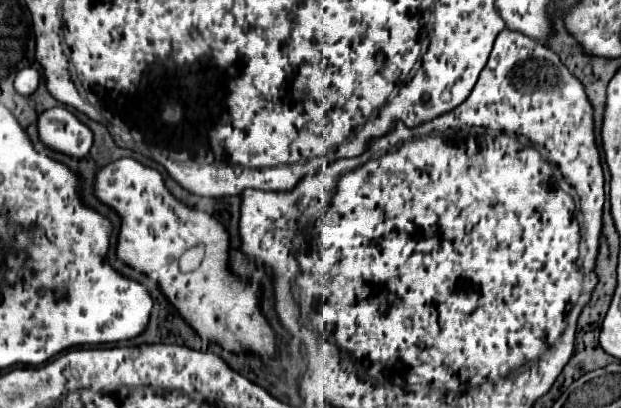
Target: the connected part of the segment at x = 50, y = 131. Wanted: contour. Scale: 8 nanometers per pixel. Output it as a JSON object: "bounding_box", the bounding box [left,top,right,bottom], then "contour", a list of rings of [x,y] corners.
{"bounding_box":[37,107,93,159],"contour":[[[65,107],[47,109],[37,119],[37,133],[41,143],[57,153],[83,159],[93,145],[93,133]]]}

